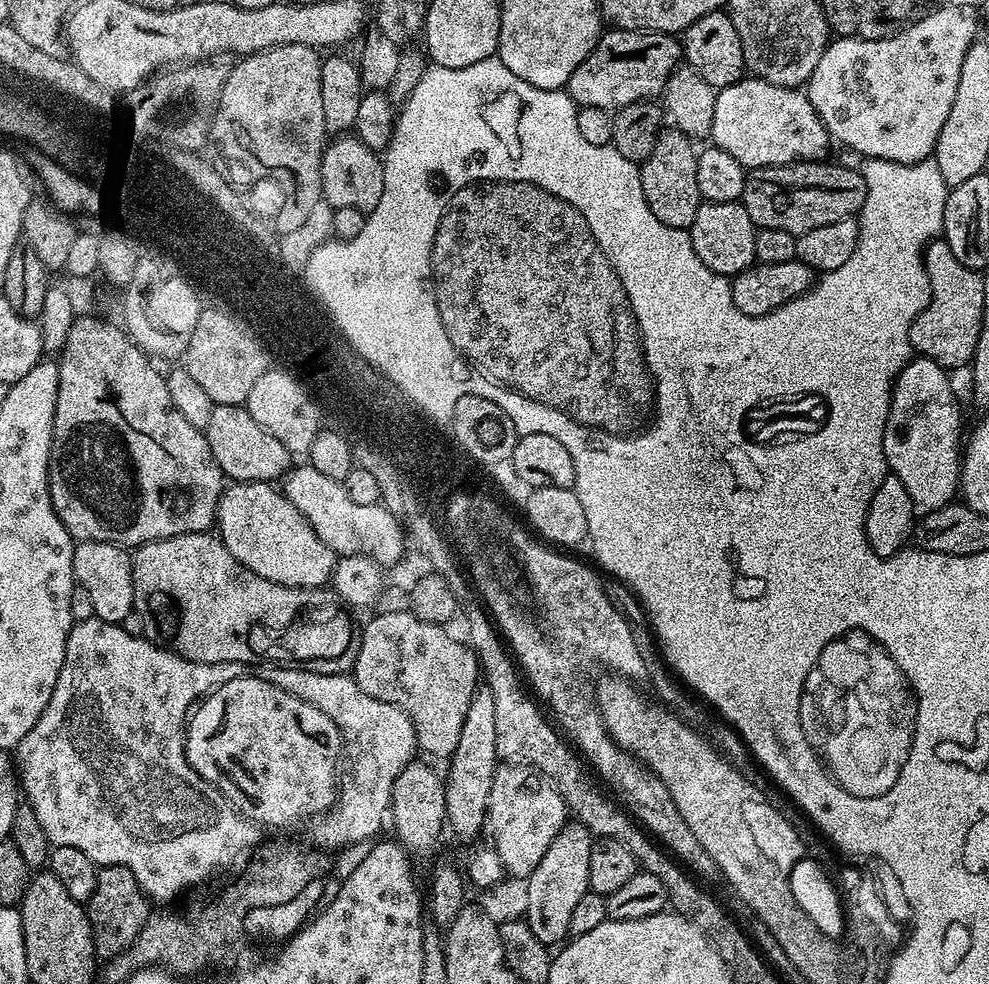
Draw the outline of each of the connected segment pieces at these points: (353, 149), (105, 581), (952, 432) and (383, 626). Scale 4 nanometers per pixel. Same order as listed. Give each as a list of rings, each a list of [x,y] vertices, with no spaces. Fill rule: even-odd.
[[[336,134],[325,143],[320,163],[320,195],[333,208],[354,206],[359,212],[372,212],[378,206],[378,198],[382,198],[383,181],[383,159],[355,134]]]
[[[97,540],[79,541],[72,549],[72,575],[79,588],[86,590],[90,597],[95,619],[121,625],[123,619],[134,612],[132,557],[127,547]]]
[[[917,355],[908,361],[892,386],[890,414],[884,431],[884,457],[891,475],[906,486],[920,510],[941,508],[957,499],[962,471],[960,404],[949,373],[941,364]]]
[[[406,611],[400,613],[379,613],[374,615],[372,621],[365,626],[364,632],[359,633],[360,649],[358,650],[358,658],[354,669],[354,679],[358,682],[358,686],[362,686],[362,690],[366,690],[366,694],[370,694],[370,698],[378,698],[382,702],[390,702],[394,706],[398,706],[410,718],[410,722],[414,726],[414,734],[416,735],[416,747],[421,753],[429,752],[432,756],[451,757],[452,751],[458,746],[458,734],[462,734],[462,722],[466,722],[466,710],[470,706],[470,698],[476,692],[478,681],[481,679],[481,665],[477,661],[477,656],[473,649],[462,639],[455,640],[450,633],[439,624],[427,624],[417,618],[413,612]]]

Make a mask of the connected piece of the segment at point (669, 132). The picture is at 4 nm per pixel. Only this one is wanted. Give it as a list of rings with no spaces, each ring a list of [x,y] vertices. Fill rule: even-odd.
[[[669,127],[661,131],[654,142],[654,150],[639,165],[642,178],[642,194],[646,198],[646,206],[650,206],[654,218],[666,226],[674,226],[681,230],[691,229],[694,214],[698,214],[701,206],[698,190],[698,155],[693,141],[683,136],[676,128]]]

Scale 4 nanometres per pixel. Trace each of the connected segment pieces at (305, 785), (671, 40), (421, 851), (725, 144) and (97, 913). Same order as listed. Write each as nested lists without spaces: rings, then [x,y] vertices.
[[[245,674],[213,687],[195,705],[186,724],[184,753],[199,776],[219,788],[243,816],[265,829],[292,828],[307,816],[319,817],[336,802],[336,759],[342,756],[338,726],[334,726],[318,706],[310,706],[310,702],[286,694],[286,690],[254,674]]]
[[[617,27],[608,31],[601,35],[578,70],[570,74],[566,85],[568,97],[580,108],[609,110],[659,97],[670,74],[681,63],[681,41],[667,32],[632,32],[628,28]]]
[[[419,762],[405,764],[404,769],[394,778],[390,807],[390,828],[392,824],[393,830],[396,831],[394,833],[395,839],[405,852],[411,854],[413,857],[424,856],[427,854],[428,848],[435,846],[436,835],[440,831],[443,833],[446,828],[446,821],[443,818],[444,806],[444,782],[441,773],[436,773],[428,764],[419,764]]]
[[[745,78],[719,89],[714,102],[714,126],[710,137],[715,147],[738,158],[745,169],[773,168],[779,164],[820,162],[828,152],[830,137],[807,91],[783,88],[765,80]]]
[[[105,864],[97,871],[96,889],[89,898],[86,911],[92,927],[92,941],[101,961],[119,958],[139,936],[150,915],[148,896],[138,886],[138,878],[126,866]]]

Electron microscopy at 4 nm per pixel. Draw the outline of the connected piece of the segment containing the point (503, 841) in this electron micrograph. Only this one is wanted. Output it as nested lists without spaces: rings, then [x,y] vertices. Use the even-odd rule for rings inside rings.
[[[501,763],[494,774],[494,786],[490,786],[488,798],[486,828],[492,831],[491,847],[496,849],[498,858],[502,862],[505,873],[509,877],[520,876],[526,878],[542,862],[542,854],[546,854],[547,847],[556,835],[564,829],[570,813],[564,807],[564,800],[558,794],[553,784],[541,778],[535,771],[518,764]]]

